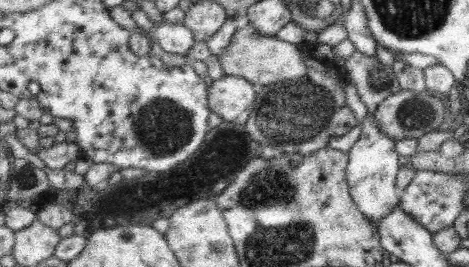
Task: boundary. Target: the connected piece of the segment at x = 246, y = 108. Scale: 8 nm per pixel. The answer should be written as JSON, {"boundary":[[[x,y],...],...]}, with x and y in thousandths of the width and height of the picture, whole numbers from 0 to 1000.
{"boundary":[[[505,281],[475,288],[450,318],[448,386],[454,419],[478,453],[529,461],[552,367],[552,318]]]}

